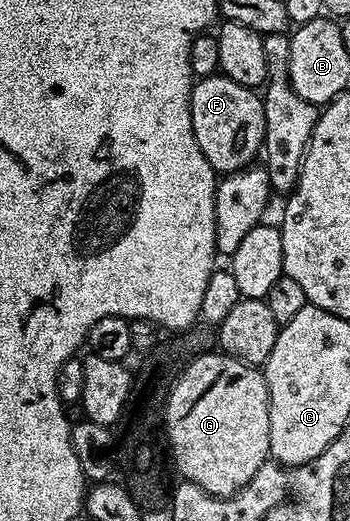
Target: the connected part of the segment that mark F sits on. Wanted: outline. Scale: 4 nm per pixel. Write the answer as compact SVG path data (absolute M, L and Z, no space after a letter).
M220 73L198 78L193 85L188 111L195 129L195 141L203 149L203 157L218 173L244 171L262 154L265 114L262 96L254 88L244 87Z

